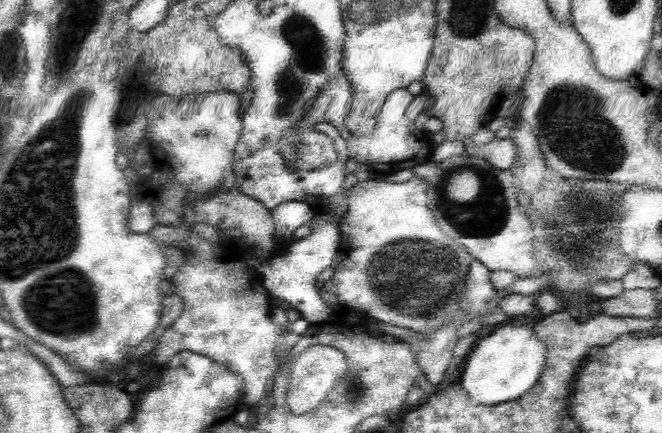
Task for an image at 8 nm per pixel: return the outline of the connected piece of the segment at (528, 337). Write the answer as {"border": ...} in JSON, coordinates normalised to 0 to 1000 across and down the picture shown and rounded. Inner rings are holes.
{"border":[[[782,744],[761,748],[728,781],[722,799],[707,813],[698,896],[725,933],[764,933],[770,924],[782,924],[813,887],[825,850],[825,822],[828,804],[804,753]]]}

